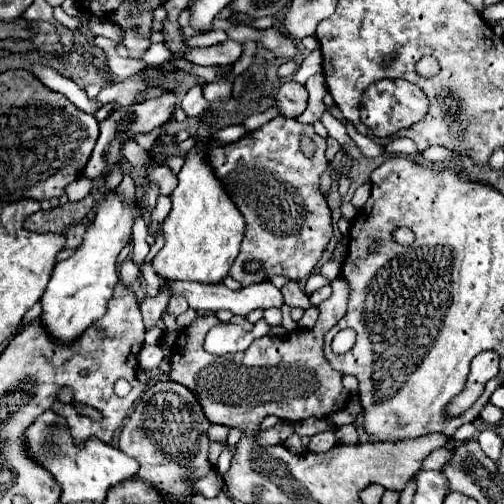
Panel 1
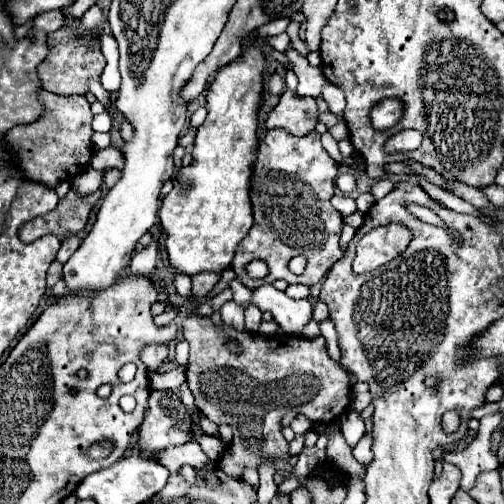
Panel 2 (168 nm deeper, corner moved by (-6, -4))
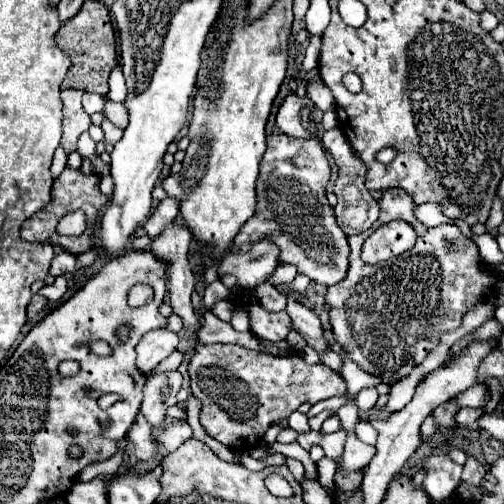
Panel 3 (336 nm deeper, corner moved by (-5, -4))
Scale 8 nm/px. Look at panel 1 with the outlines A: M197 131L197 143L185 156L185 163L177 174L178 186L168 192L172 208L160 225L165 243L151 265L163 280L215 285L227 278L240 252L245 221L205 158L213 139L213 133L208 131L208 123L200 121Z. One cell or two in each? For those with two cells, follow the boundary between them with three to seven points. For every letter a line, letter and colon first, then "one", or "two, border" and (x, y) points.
A: one

